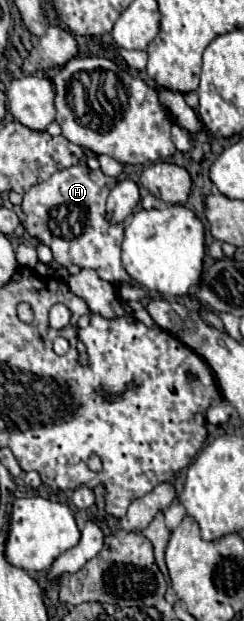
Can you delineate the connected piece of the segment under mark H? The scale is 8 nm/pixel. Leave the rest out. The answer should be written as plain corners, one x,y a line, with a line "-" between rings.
74,165
62,171
56,171
48,181
34,185
22,201
22,211
26,215
26,231
30,237
38,239
40,243
48,245
54,253
54,265
58,267
70,267
78,265
80,269
94,269
100,279
120,285
120,283
130,283
128,273
120,265
120,245
122,245
122,235
124,235
124,225
110,223
106,219
106,197
110,189
118,181
114,177
104,175
102,171
92,171
86,165

